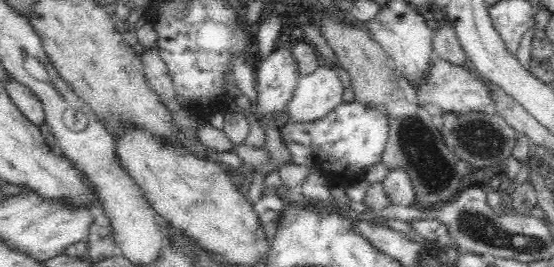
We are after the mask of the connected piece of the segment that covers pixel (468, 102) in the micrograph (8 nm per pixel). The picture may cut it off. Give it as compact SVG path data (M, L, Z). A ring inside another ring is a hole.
M438 58L430 67L425 83L417 90L417 98L420 105L436 104L444 113L456 112L486 112L494 111L493 98L488 85L476 72L472 72L463 66L455 66Z

